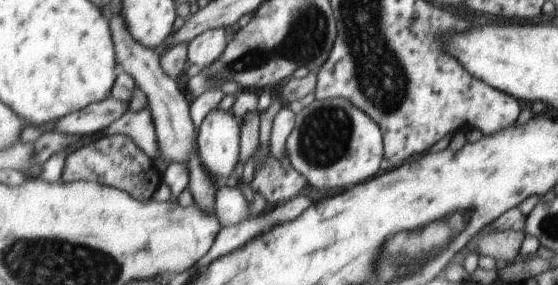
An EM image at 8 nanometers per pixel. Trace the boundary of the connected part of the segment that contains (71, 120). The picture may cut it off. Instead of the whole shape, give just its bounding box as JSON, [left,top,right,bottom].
[55,96,129,137]

